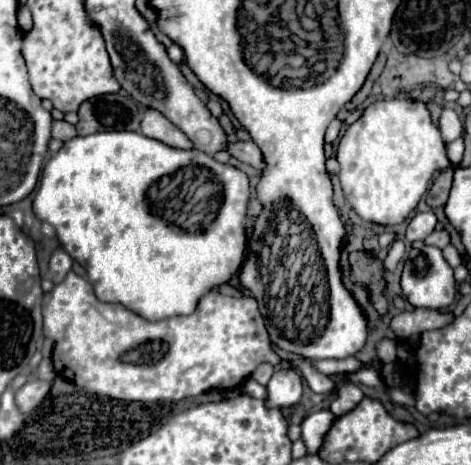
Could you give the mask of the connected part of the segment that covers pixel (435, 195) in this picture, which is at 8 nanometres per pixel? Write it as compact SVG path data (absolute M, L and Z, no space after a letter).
M447 169L447 171L439 173L439 177L433 181L433 185L427 193L427 199L425 199L429 207L443 207L447 203L451 179L453 179L453 169Z

